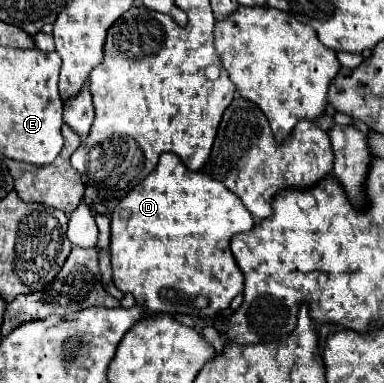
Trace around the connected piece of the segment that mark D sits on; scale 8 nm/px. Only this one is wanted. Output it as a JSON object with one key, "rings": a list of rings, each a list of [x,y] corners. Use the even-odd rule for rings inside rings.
{"rings":[[[162,153],[156,169],[146,177],[146,181],[142,181],[140,185],[136,185],[114,207],[114,211],[110,213],[110,255],[112,255],[112,269],[114,269],[114,285],[122,293],[128,293],[130,291],[134,295],[134,299],[136,299],[136,305],[142,307],[142,309],[146,309],[146,311],[152,311],[152,313],[168,313],[168,315],[184,313],[184,315],[200,317],[200,319],[216,317],[216,315],[220,315],[220,311],[226,311],[230,307],[230,303],[232,303],[232,299],[236,295],[240,295],[244,291],[244,275],[242,275],[242,271],[238,269],[238,265],[236,265],[236,261],[232,257],[230,239],[236,233],[250,231],[252,225],[254,225],[254,219],[252,219],[250,211],[220,181],[214,181],[214,179],[202,175],[202,173],[194,173],[194,171],[186,169],[186,165],[182,165],[182,161],[178,159],[178,155],[174,155],[174,153]]]}

